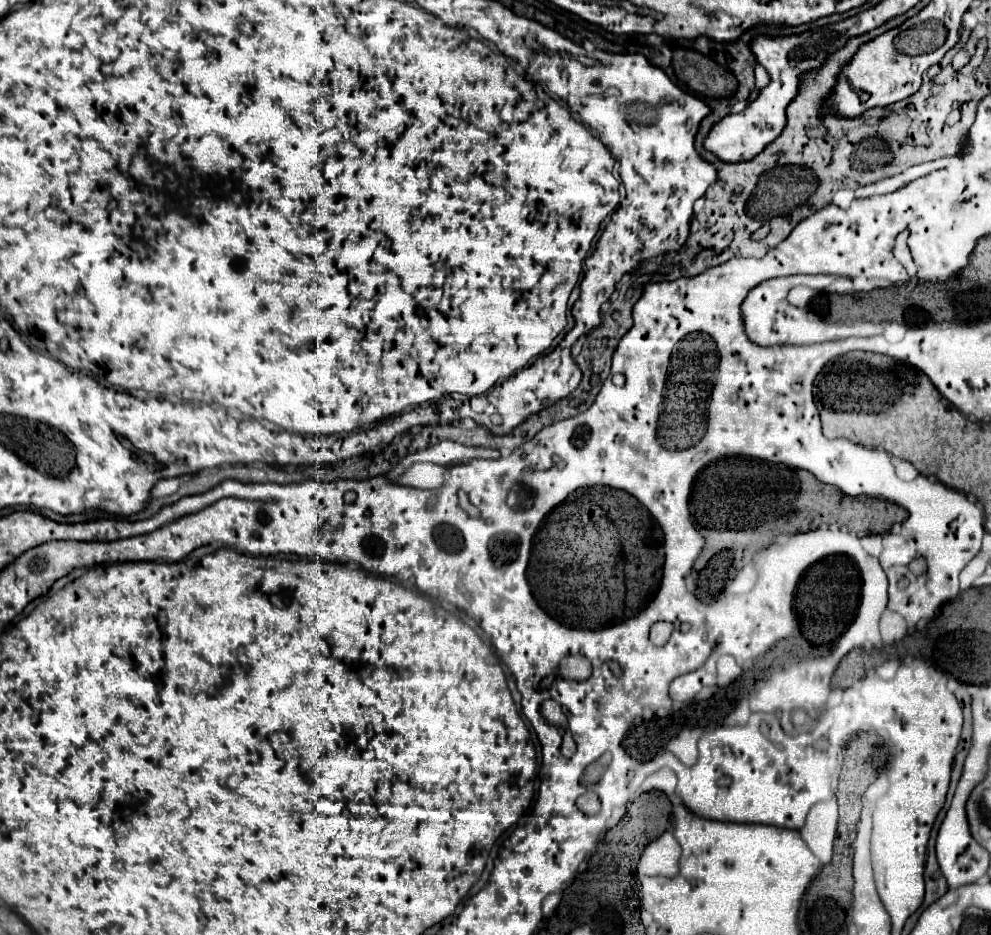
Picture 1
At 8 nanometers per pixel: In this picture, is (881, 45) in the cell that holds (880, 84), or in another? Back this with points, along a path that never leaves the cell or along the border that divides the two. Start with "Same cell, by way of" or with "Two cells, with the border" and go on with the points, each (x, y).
Same cell, by way of (877, 80)

